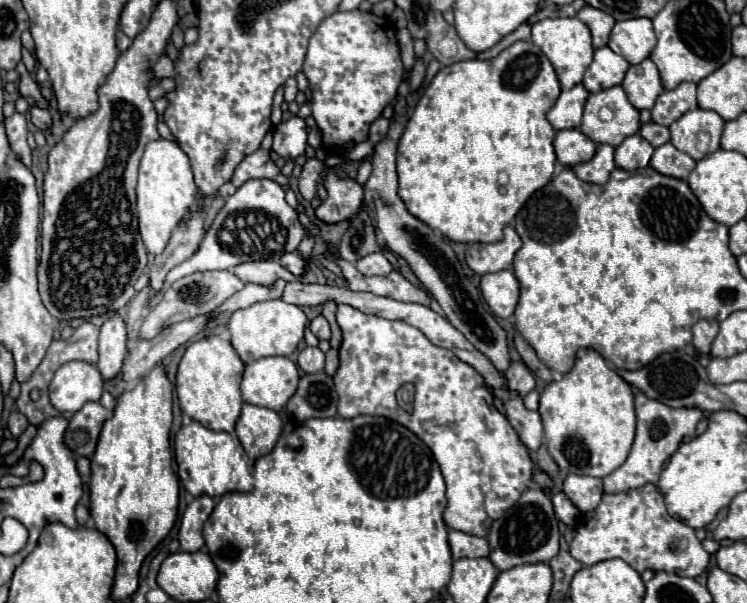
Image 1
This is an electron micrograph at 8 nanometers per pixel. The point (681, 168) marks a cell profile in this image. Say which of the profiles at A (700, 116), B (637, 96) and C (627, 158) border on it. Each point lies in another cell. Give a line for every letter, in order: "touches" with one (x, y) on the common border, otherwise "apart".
A: touches (683, 151)
B: apart
C: touches (651, 156)

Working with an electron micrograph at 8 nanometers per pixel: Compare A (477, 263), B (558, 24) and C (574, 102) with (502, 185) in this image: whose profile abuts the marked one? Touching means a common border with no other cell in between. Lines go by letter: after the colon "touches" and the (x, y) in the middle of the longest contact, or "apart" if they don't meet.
A: touches (491, 242)
B: touches (549, 62)
C: touches (549, 110)

